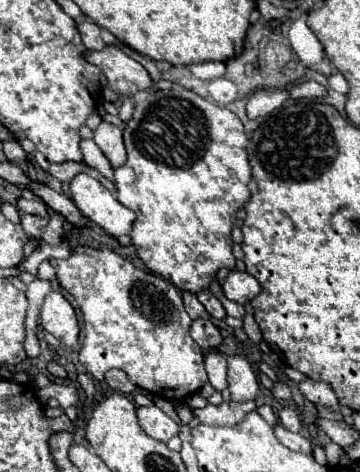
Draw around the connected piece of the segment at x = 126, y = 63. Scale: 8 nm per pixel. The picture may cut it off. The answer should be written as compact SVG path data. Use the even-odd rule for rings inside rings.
M106 45L100 51L84 51L86 61L100 67L116 95L134 95L152 85L148 71L130 59L118 45Z

